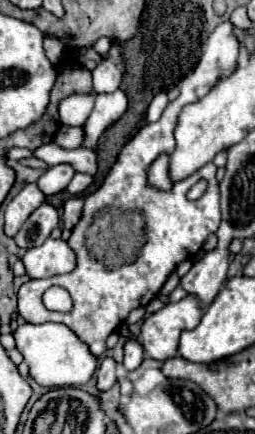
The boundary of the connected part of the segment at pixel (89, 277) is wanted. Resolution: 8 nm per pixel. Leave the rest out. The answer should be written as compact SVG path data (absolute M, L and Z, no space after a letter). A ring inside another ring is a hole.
M223 20L221 26L217 26L209 36L209 42L196 66L183 78L181 94L173 102L169 102L169 106L165 108L163 116L157 122L145 124L121 148L103 184L91 196L85 196L81 220L73 228L71 238L67 240L67 244L77 256L75 270L45 280L29 280L19 288L17 292L19 316L25 322L29 324L61 322L67 328L71 328L81 342L89 346L93 356L99 358L107 352L105 348L107 336L125 322L127 314L139 306L147 306L157 296L157 292L161 290L169 274L177 268L177 264L193 258L201 250L207 236L217 232L221 222L221 210L219 210L219 182L215 178L217 166L213 162L199 168L195 174L179 182L173 182L171 190L153 188L147 182L147 170L151 162L157 160L161 154L171 154L175 150L173 132L175 132L175 122L179 118L179 110L203 98L215 86L215 82L219 82L219 78L231 74L237 68L237 56L239 56L239 40L233 36L233 24L229 20ZM201 178L209 182L209 188L199 200L193 202L187 198L187 192ZM51 286L63 286L71 294L73 298L71 312L51 312L43 306L41 300L43 292Z

